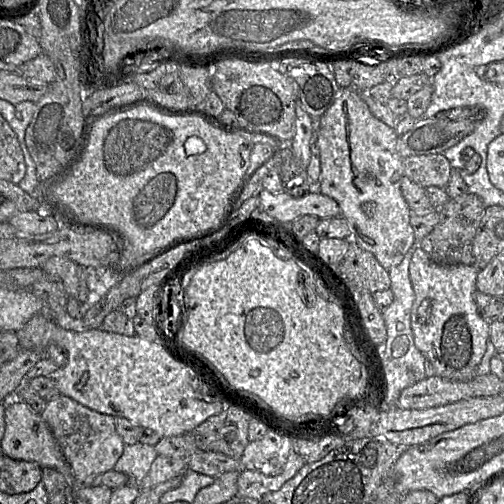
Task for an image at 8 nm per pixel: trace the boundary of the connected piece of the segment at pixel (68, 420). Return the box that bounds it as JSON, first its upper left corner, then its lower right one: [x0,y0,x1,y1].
[40,395,125,485]

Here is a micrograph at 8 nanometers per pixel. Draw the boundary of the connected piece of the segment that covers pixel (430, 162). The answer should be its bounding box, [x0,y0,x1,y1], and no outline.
[403,154,452,188]

